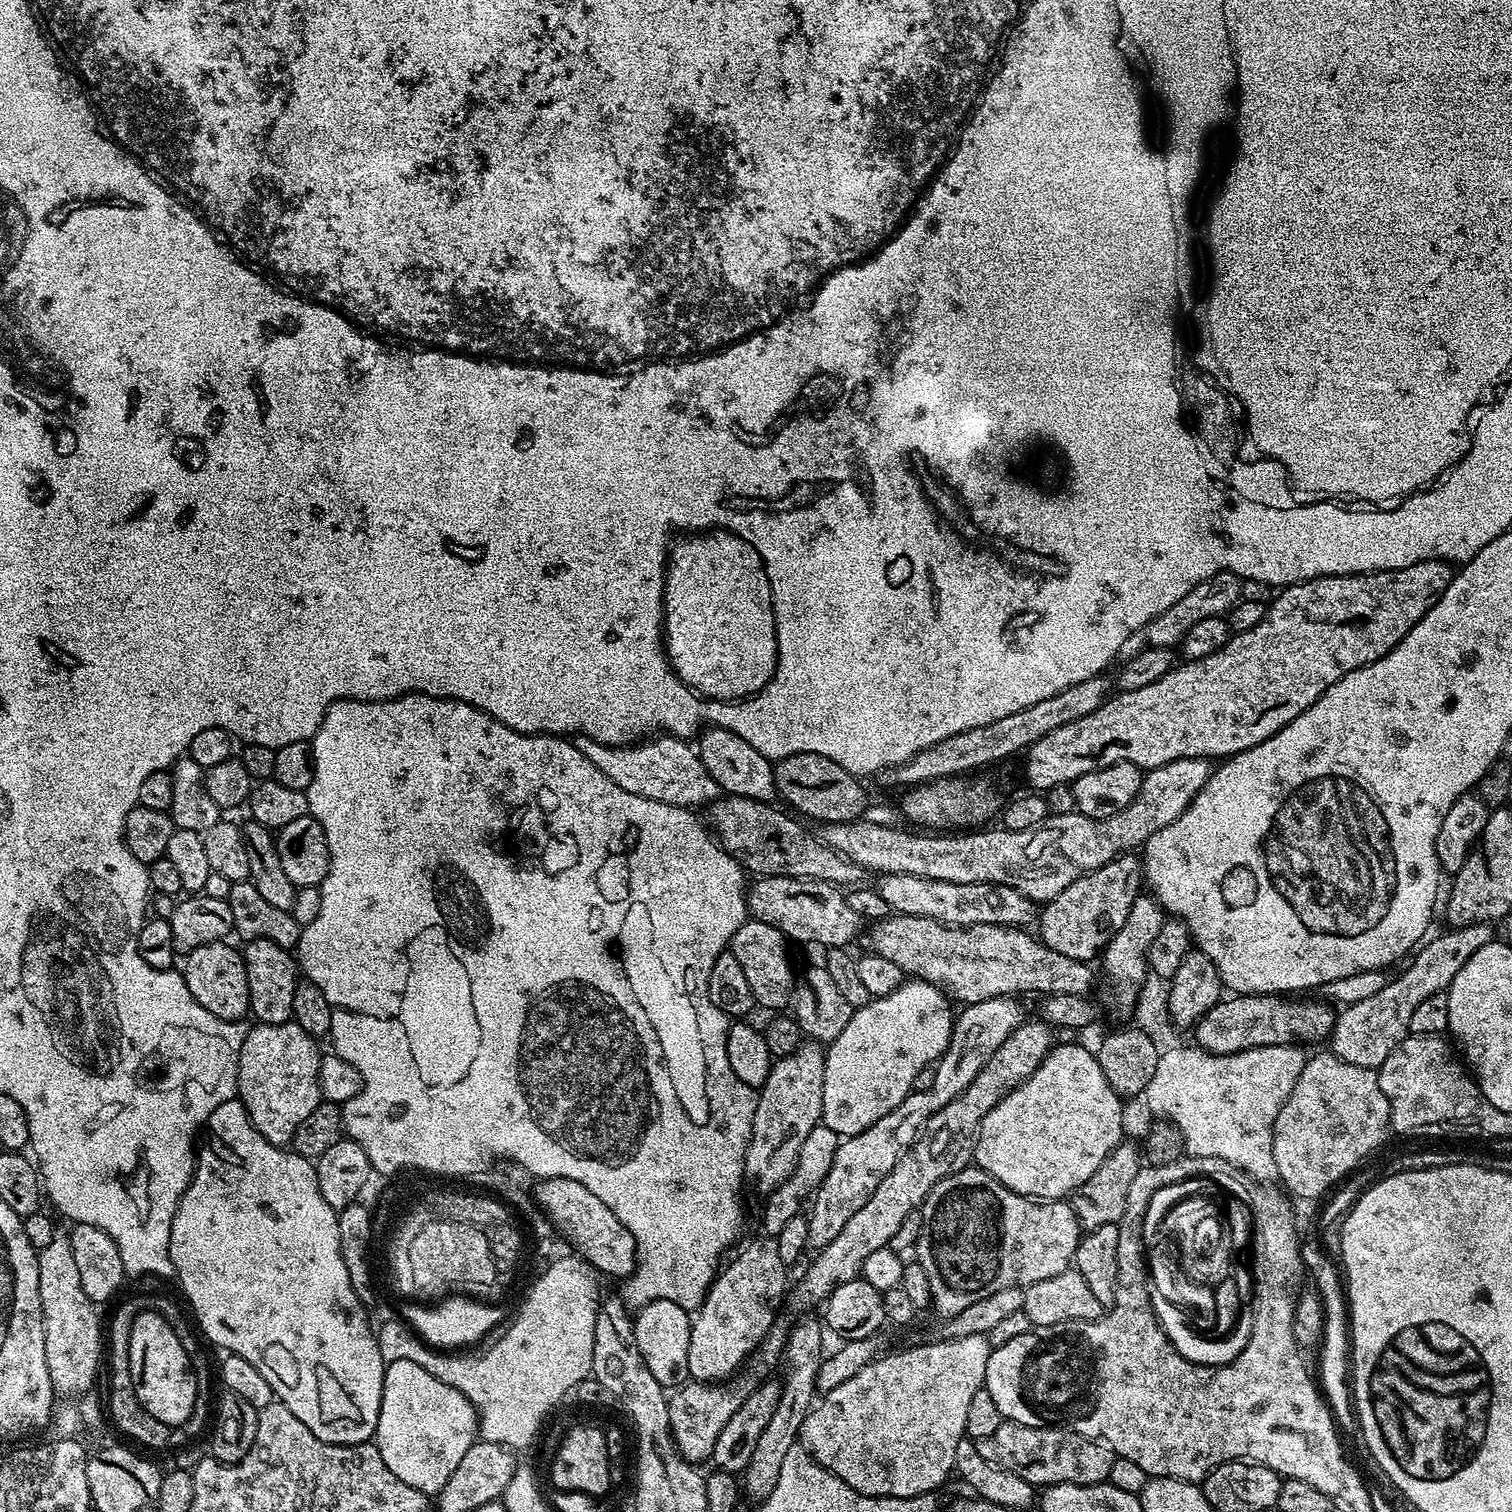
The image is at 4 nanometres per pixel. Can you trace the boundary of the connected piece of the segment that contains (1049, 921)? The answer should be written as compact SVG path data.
M1125 854L1116 856L1106 866L1070 882L1062 894L1047 901L1039 909L1039 939L1050 950L1058 950L1058 954L1066 954L1066 958L1074 958L1092 962L1103 953L1110 938L1118 934L1122 922L1126 922L1126 914L1134 906L1136 897L1142 892L1142 860L1139 855Z

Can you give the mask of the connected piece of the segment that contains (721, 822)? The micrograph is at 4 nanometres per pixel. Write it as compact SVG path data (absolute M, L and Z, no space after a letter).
M721 795L719 800L707 805L706 824L720 847L725 848L735 860L740 861L745 873L753 877L789 876L807 880L825 880L837 886L856 886L865 879L864 869L850 862L841 852L826 846L819 835L807 832L795 815L772 808L771 803L751 800L741 796Z

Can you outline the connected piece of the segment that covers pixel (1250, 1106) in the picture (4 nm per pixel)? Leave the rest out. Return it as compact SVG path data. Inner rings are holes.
M1271 1044L1232 1055L1214 1055L1199 1046L1190 1046L1161 1051L1157 1069L1142 1094L1149 1110L1154 1116L1163 1116L1178 1126L1187 1155L1224 1158L1256 1180L1275 1181L1278 1172L1274 1160L1273 1128L1285 1099L1291 1094L1307 1062L1304 1050L1297 1045Z

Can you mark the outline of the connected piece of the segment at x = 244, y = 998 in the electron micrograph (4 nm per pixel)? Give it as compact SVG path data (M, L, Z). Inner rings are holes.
M219 940L206 946L198 946L198 950L187 953L183 957L182 975L186 986L190 986L190 994L210 1014L223 1020L237 1022L245 1019L250 1012L250 986L246 982L246 966L239 947L231 948L231 943Z

